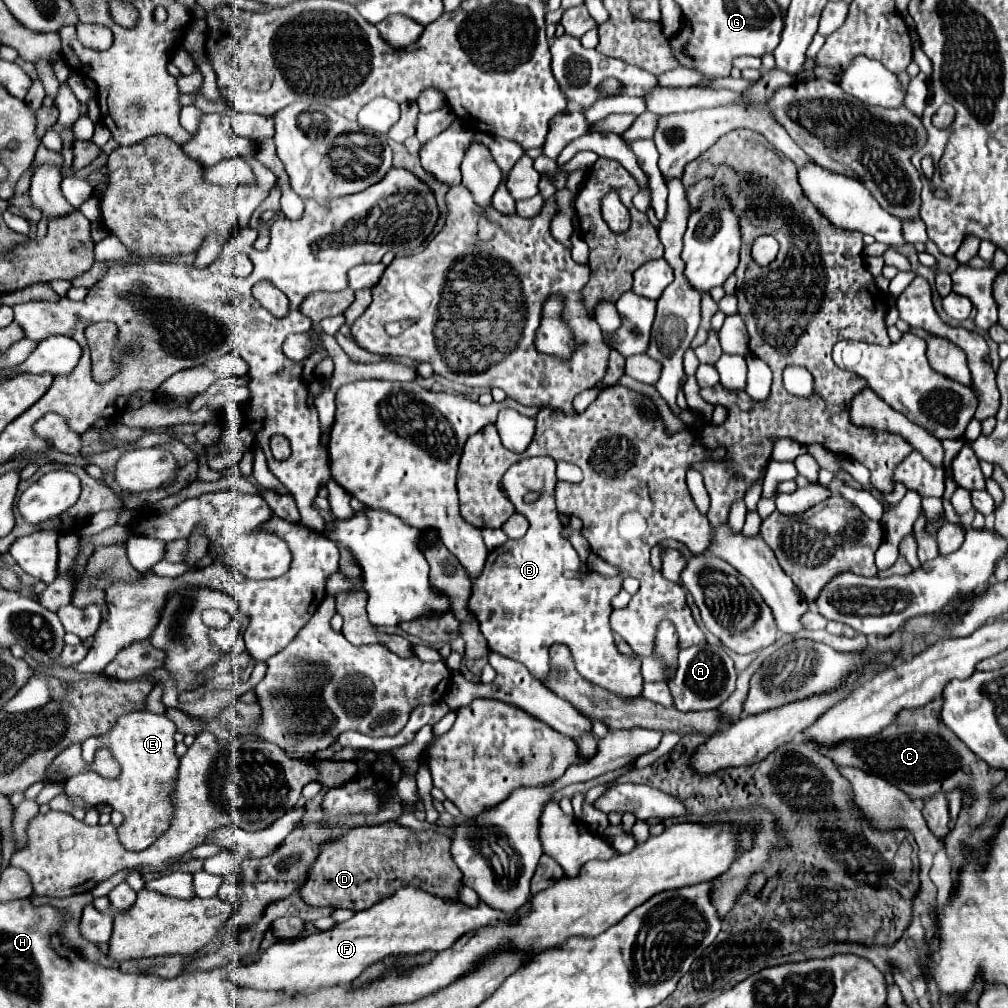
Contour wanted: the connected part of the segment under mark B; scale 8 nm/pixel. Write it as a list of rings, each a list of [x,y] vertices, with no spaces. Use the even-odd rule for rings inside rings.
[[[549,456],[523,458],[505,472],[507,496],[515,510],[529,520],[529,530],[523,538],[507,540],[489,552],[481,576],[473,582],[469,610],[477,614],[489,648],[525,664],[537,680],[543,680],[549,670],[549,646],[563,642],[571,648],[575,668],[585,680],[617,696],[629,696],[629,700],[643,696],[641,658],[621,654],[609,626],[611,600],[623,588],[623,578],[607,578],[591,568],[583,578],[565,576],[565,572],[581,572],[583,562],[571,542],[561,540],[563,526],[553,500],[555,482],[555,460]],[[531,490],[541,492],[541,498],[527,504],[523,496]]]

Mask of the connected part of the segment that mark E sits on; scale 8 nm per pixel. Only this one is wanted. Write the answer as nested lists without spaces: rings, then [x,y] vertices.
[[[129,712],[117,720],[117,724],[109,730],[105,736],[87,738],[83,742],[83,760],[85,764],[93,762],[93,754],[101,744],[107,744],[115,758],[119,758],[121,764],[121,776],[115,780],[101,778],[93,770],[79,772],[77,776],[71,776],[65,782],[65,794],[81,796],[91,806],[109,804],[115,810],[119,810],[125,820],[119,826],[119,838],[121,844],[129,850],[143,850],[153,844],[153,840],[167,830],[171,820],[171,804],[167,798],[169,782],[175,778],[179,758],[175,756],[175,724],[167,720],[165,716],[157,716],[151,712]]]

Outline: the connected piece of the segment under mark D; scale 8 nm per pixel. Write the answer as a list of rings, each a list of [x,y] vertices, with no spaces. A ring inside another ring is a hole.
[[[391,822],[381,826],[365,828],[365,832],[349,832],[341,838],[329,840],[319,844],[319,856],[311,862],[305,884],[299,888],[299,896],[309,906],[331,906],[331,908],[349,908],[349,910],[363,910],[367,906],[375,904],[375,886],[377,884],[391,884],[391,880],[399,882],[399,886],[417,886],[425,892],[431,892],[435,896],[447,898],[447,900],[459,900],[459,888],[461,888],[461,870],[457,864],[453,864],[453,856],[449,854],[449,838],[443,834],[437,834],[431,830],[431,836],[427,832],[413,832],[407,828],[399,828]]]

